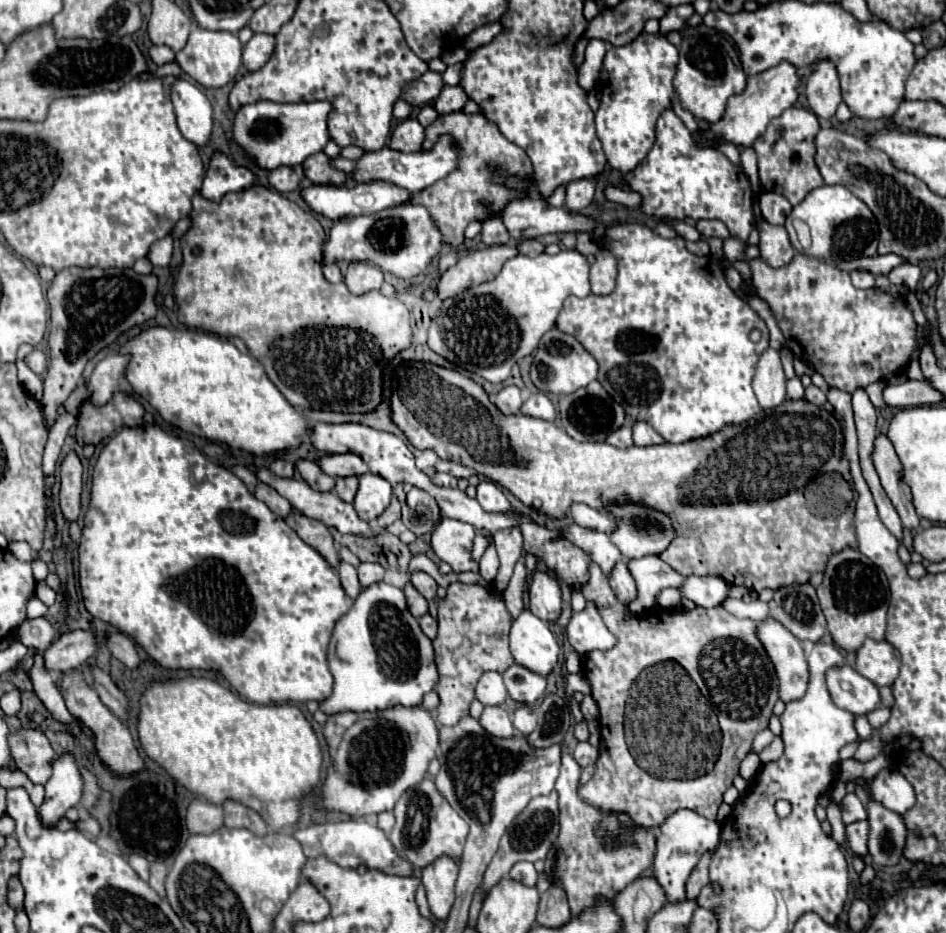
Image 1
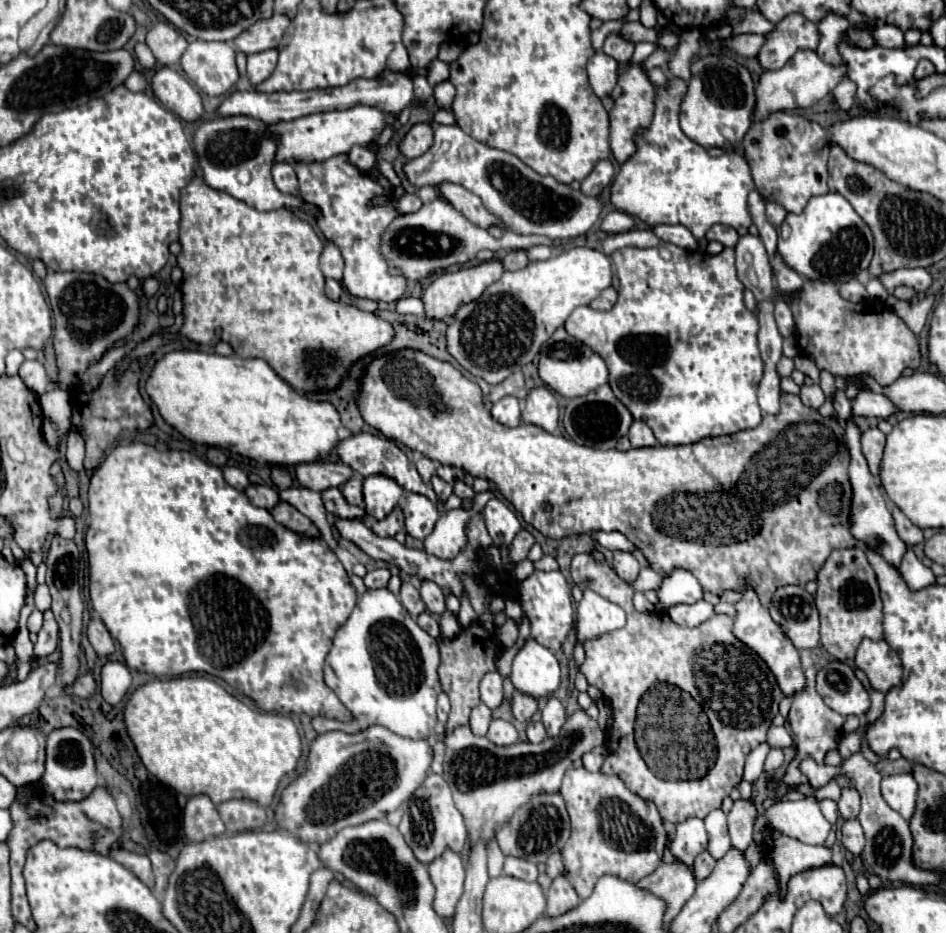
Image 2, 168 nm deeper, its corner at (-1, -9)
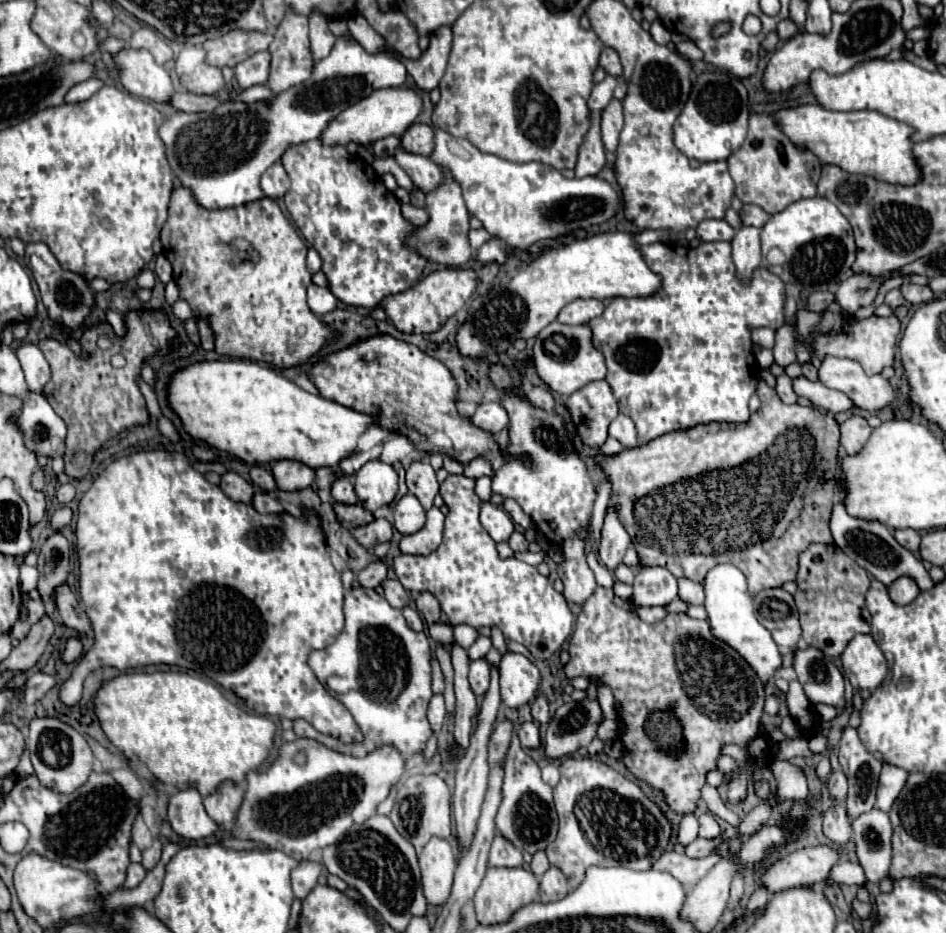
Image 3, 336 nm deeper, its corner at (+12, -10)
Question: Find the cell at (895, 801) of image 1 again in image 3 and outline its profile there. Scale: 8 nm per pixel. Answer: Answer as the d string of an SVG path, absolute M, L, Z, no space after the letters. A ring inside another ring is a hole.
M883 764L883 772L879 778L879 788L877 788L877 808L883 812L889 812L893 802L897 800L899 792L903 790L907 782L907 772L899 766Z

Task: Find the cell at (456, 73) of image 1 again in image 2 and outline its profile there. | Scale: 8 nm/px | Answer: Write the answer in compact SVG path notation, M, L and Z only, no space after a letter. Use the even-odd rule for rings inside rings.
M432 59L432 63L428 65L426 79L428 79L428 83L430 83L432 87L438 85L440 81L448 79L448 65L446 65L444 61L440 61L440 59Z

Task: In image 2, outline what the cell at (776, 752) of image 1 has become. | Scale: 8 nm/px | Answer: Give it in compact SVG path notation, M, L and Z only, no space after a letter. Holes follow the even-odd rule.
M772 747L772 749L770 749L770 753L768 753L768 757L766 757L766 765L764 765L766 773L774 773L774 771L776 771L776 769L780 769L782 765L784 765L784 755L782 755L782 749Z

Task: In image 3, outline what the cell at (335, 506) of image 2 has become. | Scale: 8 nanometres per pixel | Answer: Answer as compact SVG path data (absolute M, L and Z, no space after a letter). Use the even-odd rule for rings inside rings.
M333 502L331 506L333 506L333 512L343 528L353 528L353 526L357 526L357 522L359 522L359 526L363 526L363 524L369 524L373 520L373 514L367 512L361 504Z

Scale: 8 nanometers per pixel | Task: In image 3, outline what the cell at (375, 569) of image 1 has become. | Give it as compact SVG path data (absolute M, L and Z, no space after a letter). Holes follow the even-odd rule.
M381 560L369 564L367 568L363 568L363 570L357 574L357 582L359 582L363 588L377 588L385 578L387 578L387 566L385 566Z

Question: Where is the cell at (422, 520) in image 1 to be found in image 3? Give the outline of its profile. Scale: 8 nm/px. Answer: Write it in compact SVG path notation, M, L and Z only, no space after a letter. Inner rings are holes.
M405 494L397 502L395 512L393 512L393 518L395 518L393 524L395 524L395 528L401 534L413 534L413 532L421 530L423 524L425 524L425 510L419 504L419 500L415 500L415 496Z

